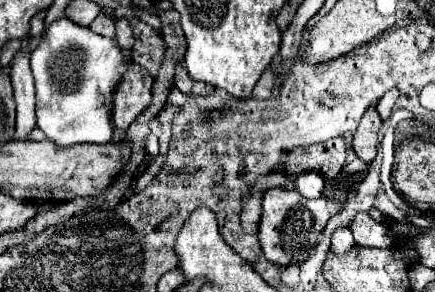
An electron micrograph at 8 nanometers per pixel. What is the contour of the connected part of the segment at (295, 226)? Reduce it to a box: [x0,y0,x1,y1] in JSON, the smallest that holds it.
[259,189,343,267]

